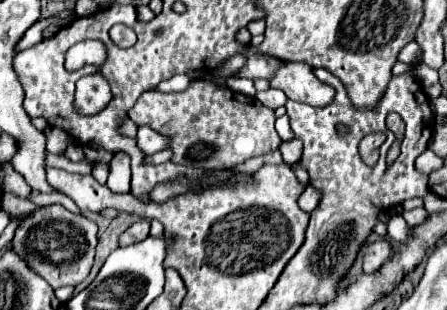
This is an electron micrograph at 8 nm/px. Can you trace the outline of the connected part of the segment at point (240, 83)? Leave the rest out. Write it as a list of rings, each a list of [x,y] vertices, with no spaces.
[[[229,77],[227,87],[237,93],[242,93],[249,97],[255,97],[256,89],[252,80],[246,78]]]

